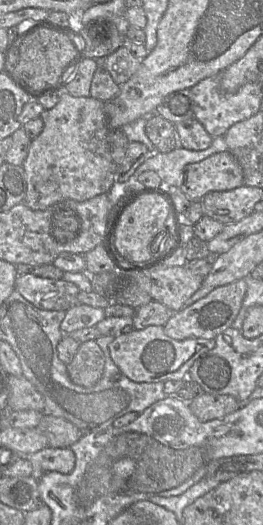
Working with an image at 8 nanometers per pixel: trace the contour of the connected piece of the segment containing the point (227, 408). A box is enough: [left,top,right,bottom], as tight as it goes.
[190,392,243,422]

